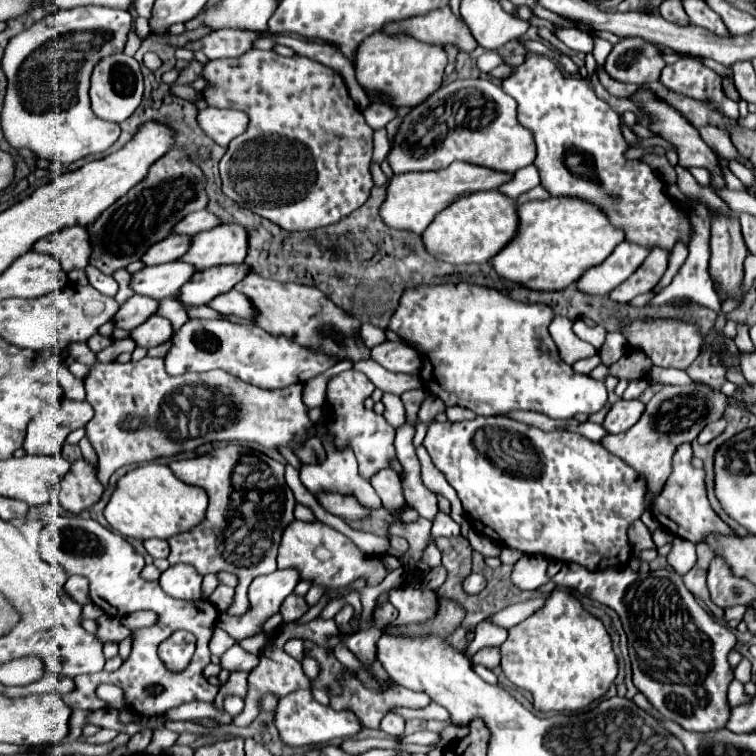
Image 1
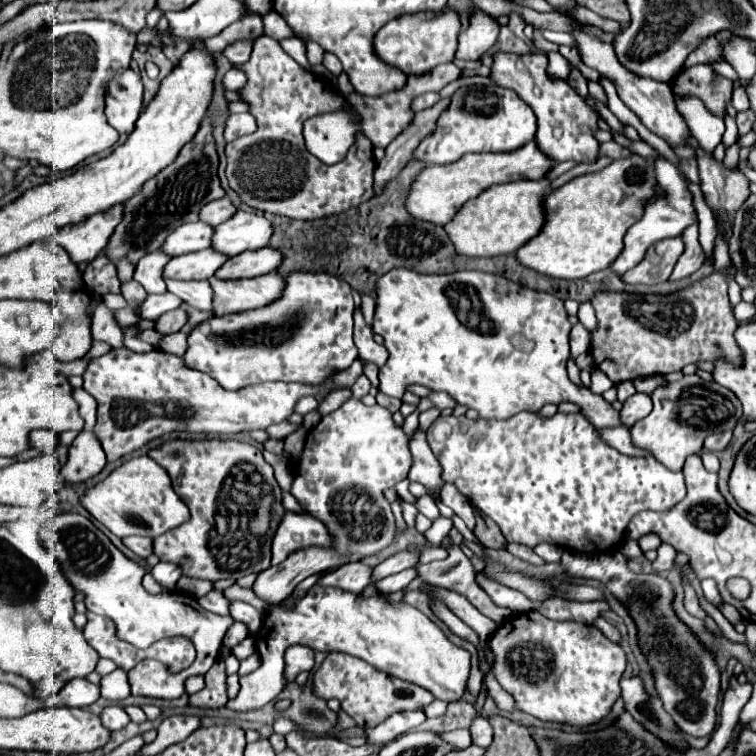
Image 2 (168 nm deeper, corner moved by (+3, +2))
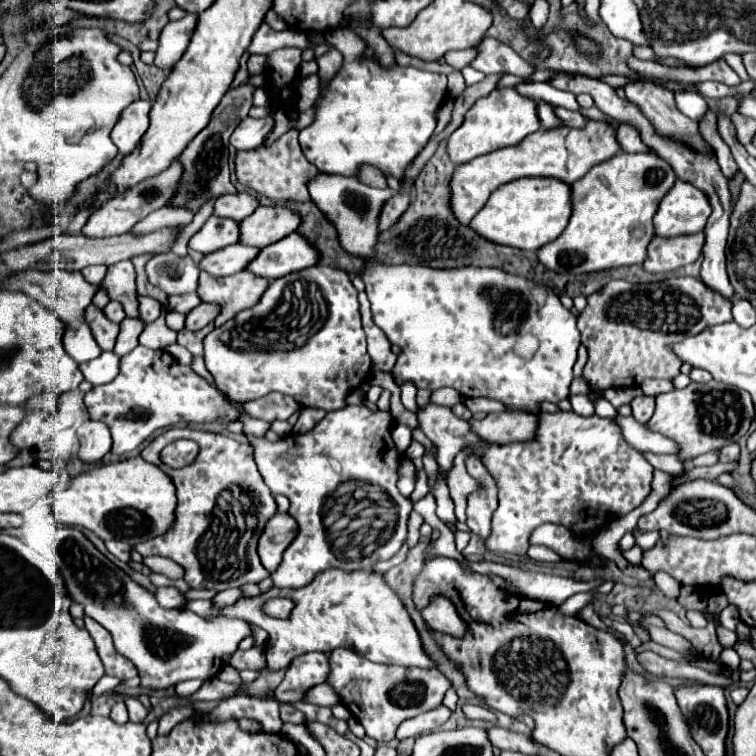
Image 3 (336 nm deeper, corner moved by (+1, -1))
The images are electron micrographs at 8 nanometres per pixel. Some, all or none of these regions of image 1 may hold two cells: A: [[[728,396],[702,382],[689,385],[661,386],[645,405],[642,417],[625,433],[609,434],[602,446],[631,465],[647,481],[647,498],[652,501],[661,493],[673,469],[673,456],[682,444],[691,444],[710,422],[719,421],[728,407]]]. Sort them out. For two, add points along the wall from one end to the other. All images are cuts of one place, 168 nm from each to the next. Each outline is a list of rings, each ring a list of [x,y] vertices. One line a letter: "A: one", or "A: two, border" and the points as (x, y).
A: one

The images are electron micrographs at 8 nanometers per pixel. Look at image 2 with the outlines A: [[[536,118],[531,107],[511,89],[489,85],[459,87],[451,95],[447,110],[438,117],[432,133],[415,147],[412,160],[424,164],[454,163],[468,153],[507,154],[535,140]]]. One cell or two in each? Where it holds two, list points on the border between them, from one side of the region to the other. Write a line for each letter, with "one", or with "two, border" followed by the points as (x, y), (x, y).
A: one

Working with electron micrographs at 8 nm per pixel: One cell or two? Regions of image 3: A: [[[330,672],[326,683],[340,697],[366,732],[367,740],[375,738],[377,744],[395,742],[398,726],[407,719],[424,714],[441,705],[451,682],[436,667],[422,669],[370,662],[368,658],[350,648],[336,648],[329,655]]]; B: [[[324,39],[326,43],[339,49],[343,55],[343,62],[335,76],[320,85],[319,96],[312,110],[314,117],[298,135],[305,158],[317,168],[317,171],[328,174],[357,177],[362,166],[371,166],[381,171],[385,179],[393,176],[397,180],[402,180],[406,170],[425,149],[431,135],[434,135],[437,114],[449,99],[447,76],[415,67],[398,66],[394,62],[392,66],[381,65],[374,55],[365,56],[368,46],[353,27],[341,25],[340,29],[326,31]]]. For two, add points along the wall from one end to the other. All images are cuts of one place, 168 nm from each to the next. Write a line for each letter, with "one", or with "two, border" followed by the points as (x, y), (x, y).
A: one
B: one

